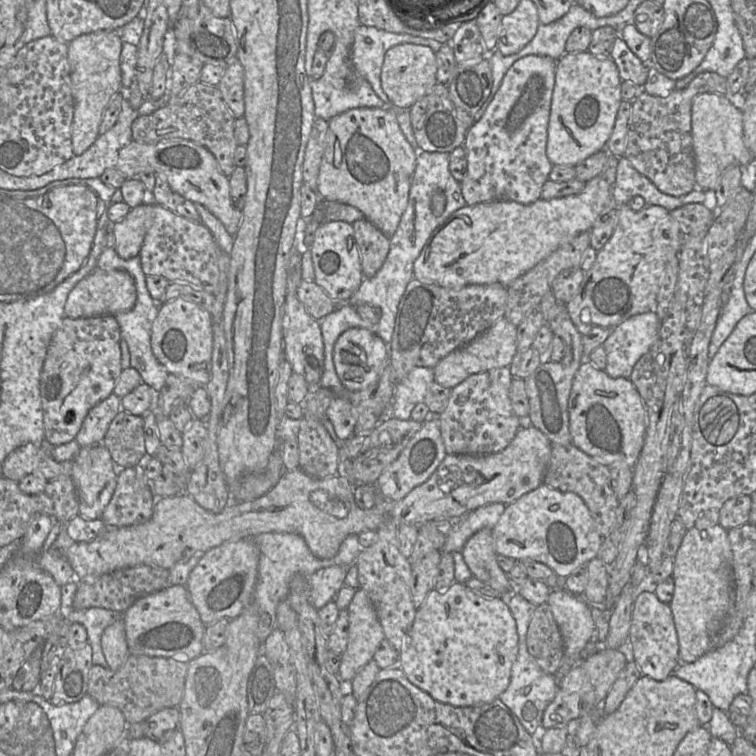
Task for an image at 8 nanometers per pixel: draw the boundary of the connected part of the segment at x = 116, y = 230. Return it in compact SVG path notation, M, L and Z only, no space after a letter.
M143 203L131 208L126 217L111 224L114 236L114 250L124 260L138 256L145 235L152 224L152 205Z

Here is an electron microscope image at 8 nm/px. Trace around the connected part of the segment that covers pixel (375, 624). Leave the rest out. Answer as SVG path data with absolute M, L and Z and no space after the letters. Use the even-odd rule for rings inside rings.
M357 589L348 608L349 638L345 652L340 656L338 677L341 684L350 683L370 661L385 640L381 624L365 593Z

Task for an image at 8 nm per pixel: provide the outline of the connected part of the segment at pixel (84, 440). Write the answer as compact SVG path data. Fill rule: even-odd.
M112 393L89 410L74 441L80 448L102 443L110 423L120 411L120 398Z

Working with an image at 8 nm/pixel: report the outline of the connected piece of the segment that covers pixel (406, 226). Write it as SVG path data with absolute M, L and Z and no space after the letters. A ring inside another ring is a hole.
M418 151L408 203L400 218L395 233L390 238L390 248L384 264L373 277L364 278L362 280L359 288L347 303L336 305L336 308L331 313L318 321L324 345L324 368L318 387L331 391L335 396L343 396L343 394L347 392L337 377L333 363L333 348L335 342L344 331L350 328L365 328L379 336L385 344L388 344L391 341L399 302L408 283L414 278L413 264L415 260L420 255L431 233L453 212L465 205L466 202L461 194L460 183L453 178L449 171L449 153ZM364 304L378 307L381 310L381 318L377 324L373 324L370 321L363 319L355 310L356 306Z

